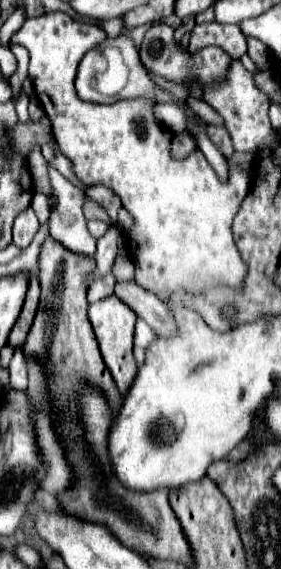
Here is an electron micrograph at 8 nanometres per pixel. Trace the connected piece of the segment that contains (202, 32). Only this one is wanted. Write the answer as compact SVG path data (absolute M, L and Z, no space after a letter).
M202 22L192 28L188 52L196 54L200 48L206 46L218 46L232 58L242 58L248 50L246 36L238 30L236 24L218 24L218 22Z

